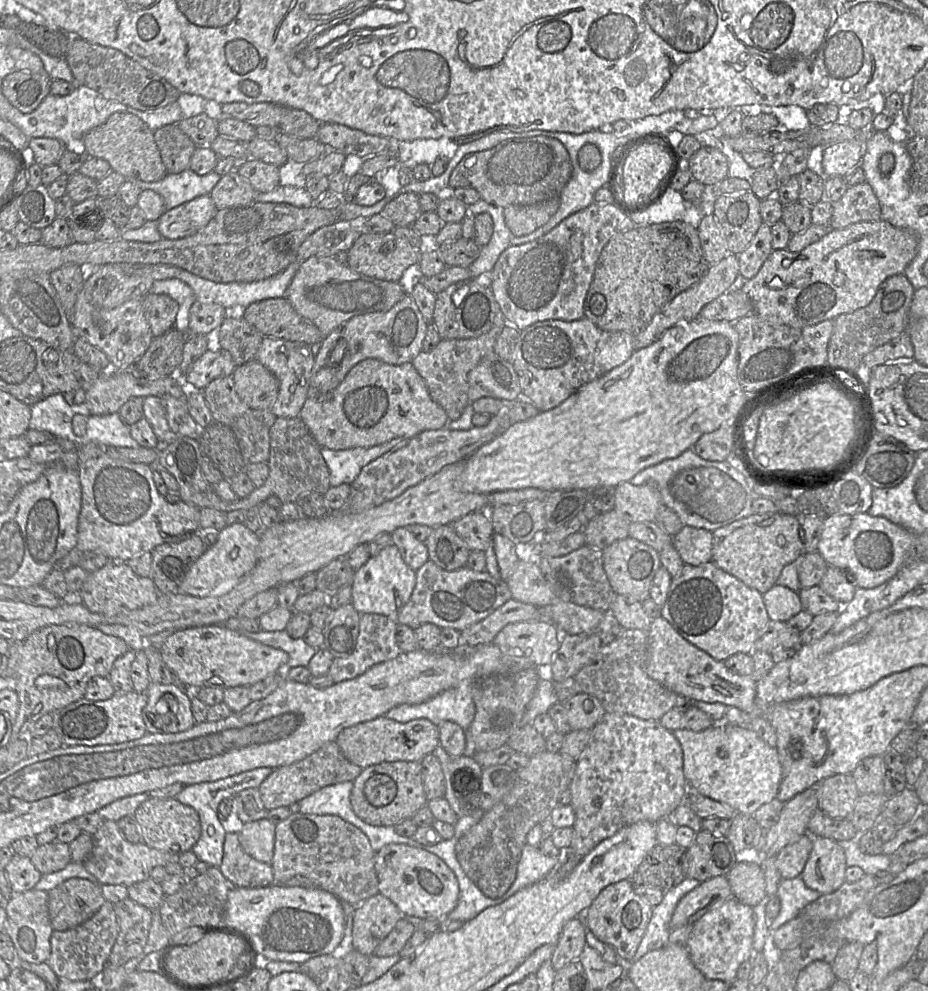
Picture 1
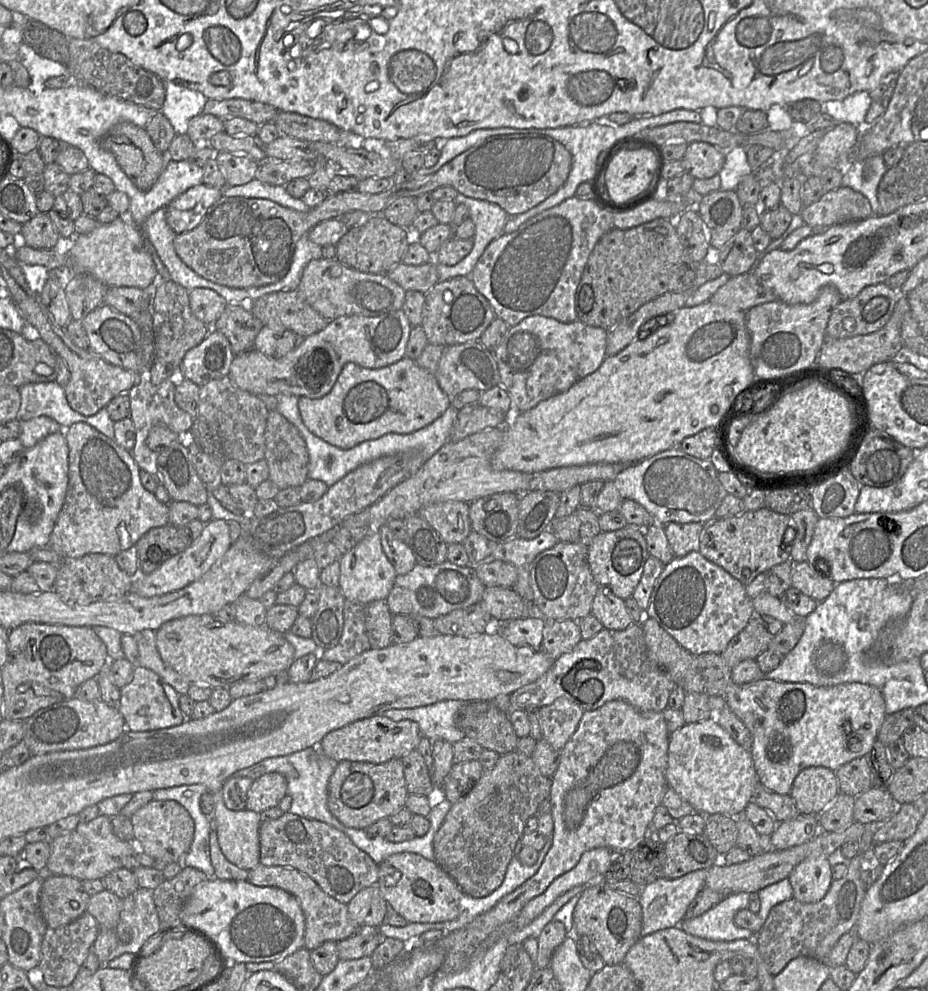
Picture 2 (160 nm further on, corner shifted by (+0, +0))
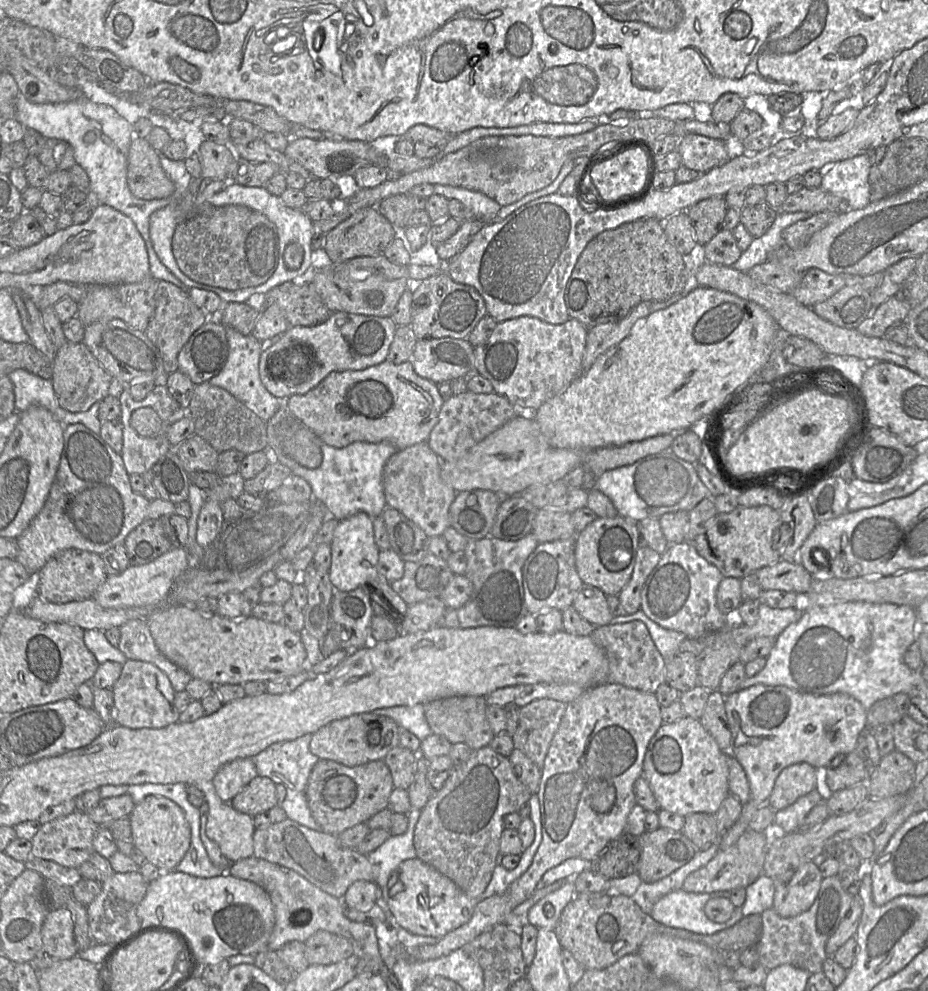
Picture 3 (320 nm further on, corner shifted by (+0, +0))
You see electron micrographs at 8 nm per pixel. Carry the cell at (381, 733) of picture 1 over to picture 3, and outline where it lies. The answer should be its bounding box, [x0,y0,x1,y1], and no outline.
[309,712,401,767]

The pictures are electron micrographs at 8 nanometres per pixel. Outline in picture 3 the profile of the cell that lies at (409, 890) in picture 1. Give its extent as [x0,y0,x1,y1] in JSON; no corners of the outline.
[386,858,476,939]

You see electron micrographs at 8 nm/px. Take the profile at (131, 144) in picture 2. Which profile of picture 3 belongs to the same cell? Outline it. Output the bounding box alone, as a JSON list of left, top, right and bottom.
[127,137,175,200]

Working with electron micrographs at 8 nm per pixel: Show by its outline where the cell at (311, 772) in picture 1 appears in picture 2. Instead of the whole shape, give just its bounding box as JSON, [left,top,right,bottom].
[246,773,287,813]

